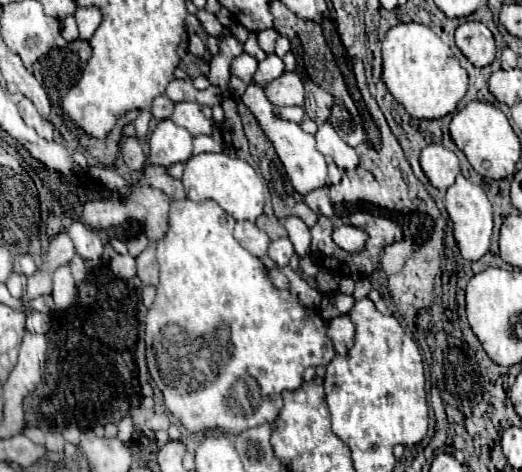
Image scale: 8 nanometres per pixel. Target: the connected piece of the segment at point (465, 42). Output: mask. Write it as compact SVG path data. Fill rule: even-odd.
M465 21L455 31L457 47L475 65L485 67L495 59L495 39L493 33L479 21Z

